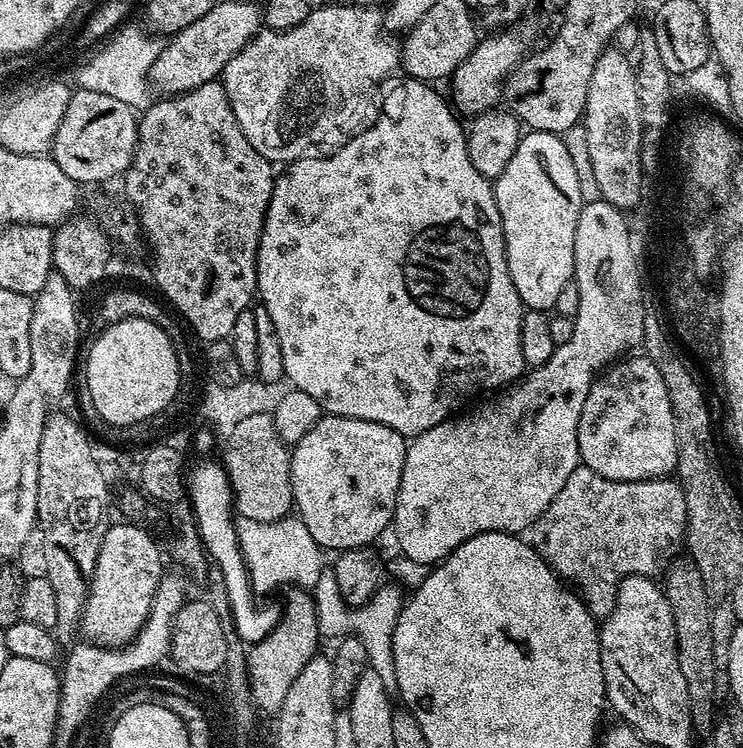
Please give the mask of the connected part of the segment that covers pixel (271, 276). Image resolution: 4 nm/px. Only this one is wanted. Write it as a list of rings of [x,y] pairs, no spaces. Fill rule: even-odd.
[[[392,78],[387,81],[382,92],[382,99],[378,104],[378,115],[373,124],[362,134],[358,134],[346,146],[342,146],[332,156],[315,156],[305,160],[295,160],[293,164],[287,165],[284,172],[275,177],[270,194],[270,206],[266,210],[266,218],[260,235],[260,245],[256,251],[256,291],[258,300],[270,314],[270,322],[274,322],[274,330],[278,330],[278,343],[282,346],[282,366],[287,383],[295,391],[302,394],[310,394],[314,402],[320,404],[321,409],[330,416],[345,416],[346,418],[358,418],[366,422],[382,422],[382,426],[390,426],[390,430],[398,430],[405,438],[420,436],[426,430],[438,426],[443,420],[449,419],[457,410],[463,409],[471,396],[479,392],[491,393],[493,390],[503,389],[511,386],[525,375],[526,365],[522,358],[522,318],[526,311],[524,303],[518,298],[518,290],[514,290],[514,282],[510,278],[510,270],[506,262],[506,250],[504,249],[504,231],[502,230],[502,214],[498,214],[498,202],[496,201],[496,190],[493,181],[488,180],[478,170],[474,170],[474,162],[470,162],[468,153],[468,137],[465,125],[460,125],[461,117],[454,111],[453,105],[449,103],[440,92],[435,92],[431,83],[411,78]]]

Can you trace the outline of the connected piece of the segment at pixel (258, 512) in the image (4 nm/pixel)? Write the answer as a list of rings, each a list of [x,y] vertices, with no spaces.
[[[269,413],[253,414],[245,418],[232,432],[227,433],[224,444],[222,465],[232,487],[235,515],[242,519],[252,519],[256,523],[274,523],[287,517],[293,511],[292,483],[290,482],[289,445],[278,438]]]

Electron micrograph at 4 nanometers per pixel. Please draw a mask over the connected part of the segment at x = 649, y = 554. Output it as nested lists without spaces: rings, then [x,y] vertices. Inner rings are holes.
[[[578,466],[570,474],[570,478],[566,478],[566,482],[562,486],[562,490],[558,490],[558,494],[554,498],[554,502],[550,502],[550,506],[546,506],[546,510],[539,516],[536,523],[530,529],[530,543],[536,549],[536,553],[556,571],[556,575],[564,581],[565,584],[571,586],[578,593],[581,600],[590,610],[590,614],[595,616],[597,621],[603,622],[608,615],[614,610],[614,602],[618,598],[618,586],[628,576],[646,576],[655,577],[656,571],[660,567],[665,567],[664,559],[672,556],[676,552],[676,547],[683,545],[686,540],[688,530],[688,511],[686,510],[686,498],[684,490],[676,478],[652,479],[646,481],[611,481],[610,478],[604,478],[594,470]]]

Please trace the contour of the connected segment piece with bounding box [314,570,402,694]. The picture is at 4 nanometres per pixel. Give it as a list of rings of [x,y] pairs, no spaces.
[[[324,570],[314,589],[314,599],[316,601],[316,612],[319,614],[321,633],[340,632],[339,634],[351,634],[361,640],[366,648],[366,658],[368,659],[367,667],[372,668],[375,673],[382,678],[383,685],[388,693],[398,693],[398,682],[394,674],[394,646],[392,645],[392,631],[400,617],[400,609],[402,607],[402,596],[400,600],[400,592],[396,588],[388,588],[389,586],[381,586],[380,589],[372,596],[370,602],[366,602],[361,608],[349,608],[348,603],[342,598],[342,594],[338,590],[338,582],[334,582],[334,574],[331,570]]]

